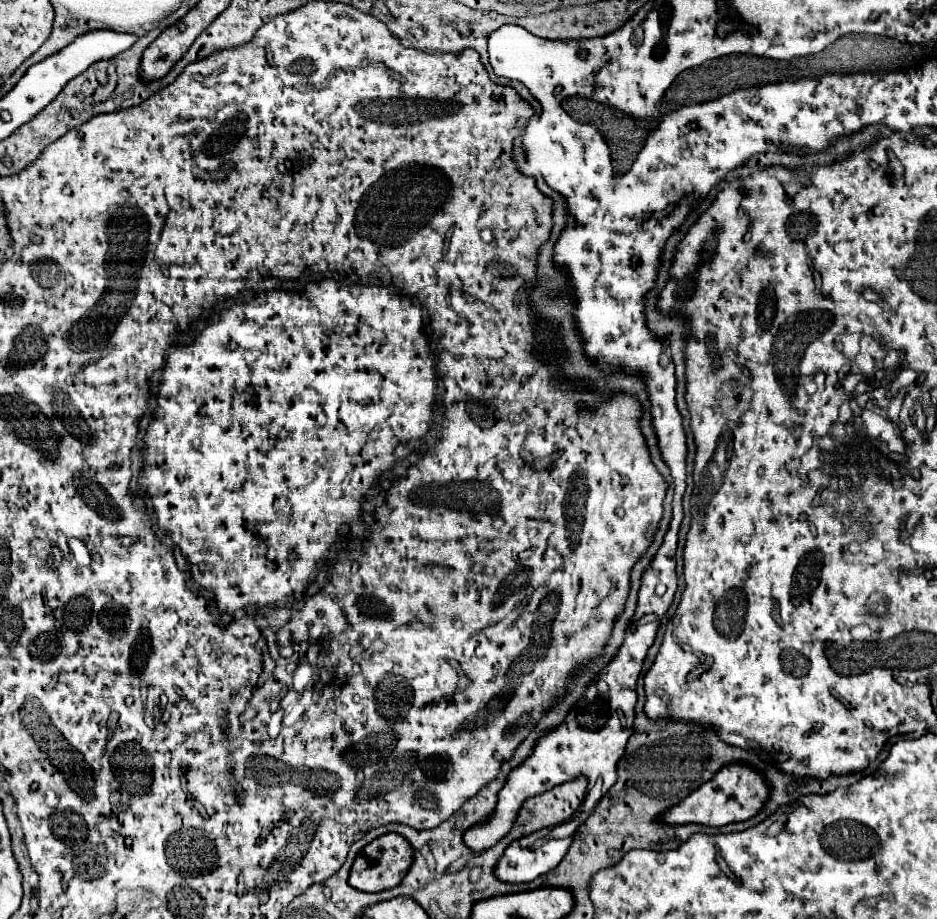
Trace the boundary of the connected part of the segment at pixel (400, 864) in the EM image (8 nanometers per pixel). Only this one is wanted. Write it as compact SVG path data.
M383 834L379 838L375 838L371 844L367 844L355 858L351 874L349 874L349 884L357 890L363 892L381 892L381 890L389 890L395 888L407 874L407 870L411 868L409 864L413 862L413 846L399 834Z

